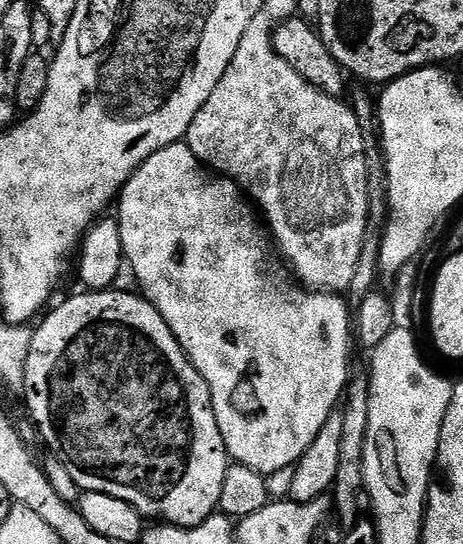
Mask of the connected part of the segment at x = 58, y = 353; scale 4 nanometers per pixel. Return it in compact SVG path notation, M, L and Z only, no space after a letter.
M109 288L76 294L73 298L66 299L57 310L49 309L39 319L40 327L36 326L32 331L33 344L30 345L29 360L26 362L22 397L28 401L28 410L33 418L31 421L42 442L44 438L45 444L52 449L49 451L62 463L66 472L74 476L81 491L106 492L106 496L118 496L118 500L126 500L126 504L133 506L145 519L159 520L169 526L191 528L205 522L219 507L222 483L226 480L226 472L230 465L228 449L218 428L218 420L212 411L212 393L204 377L197 372L192 361L178 344L174 332L170 332L166 320L162 320L162 316L150 305L147 298L139 293L127 294L126 291L118 289Z

